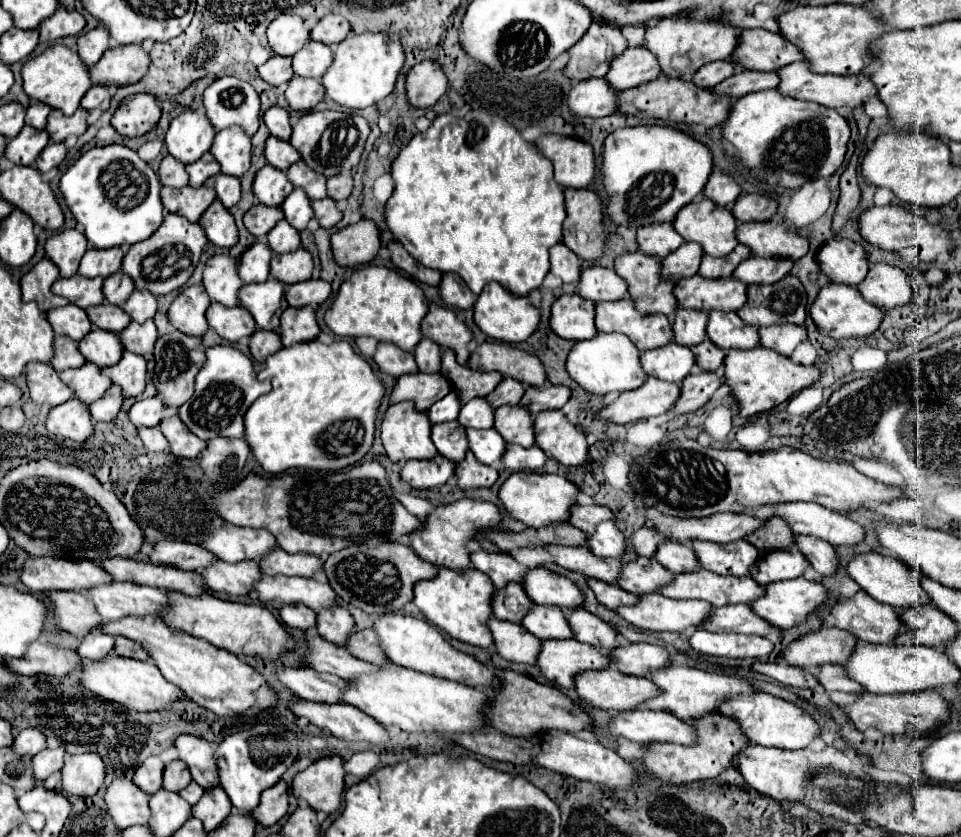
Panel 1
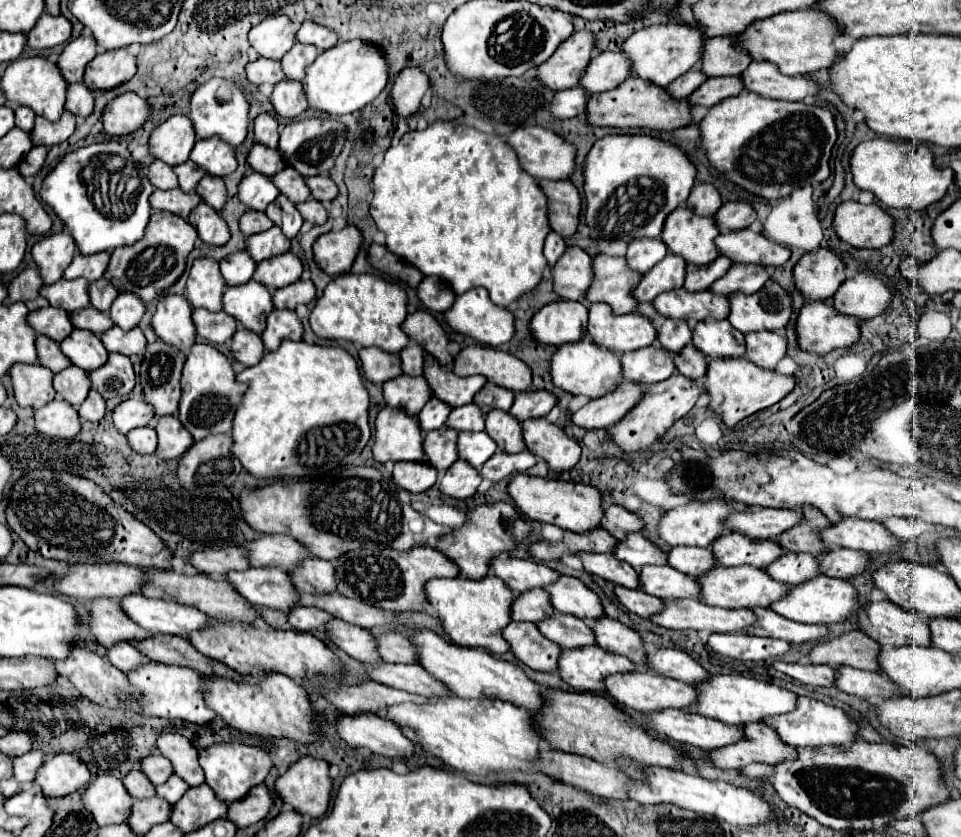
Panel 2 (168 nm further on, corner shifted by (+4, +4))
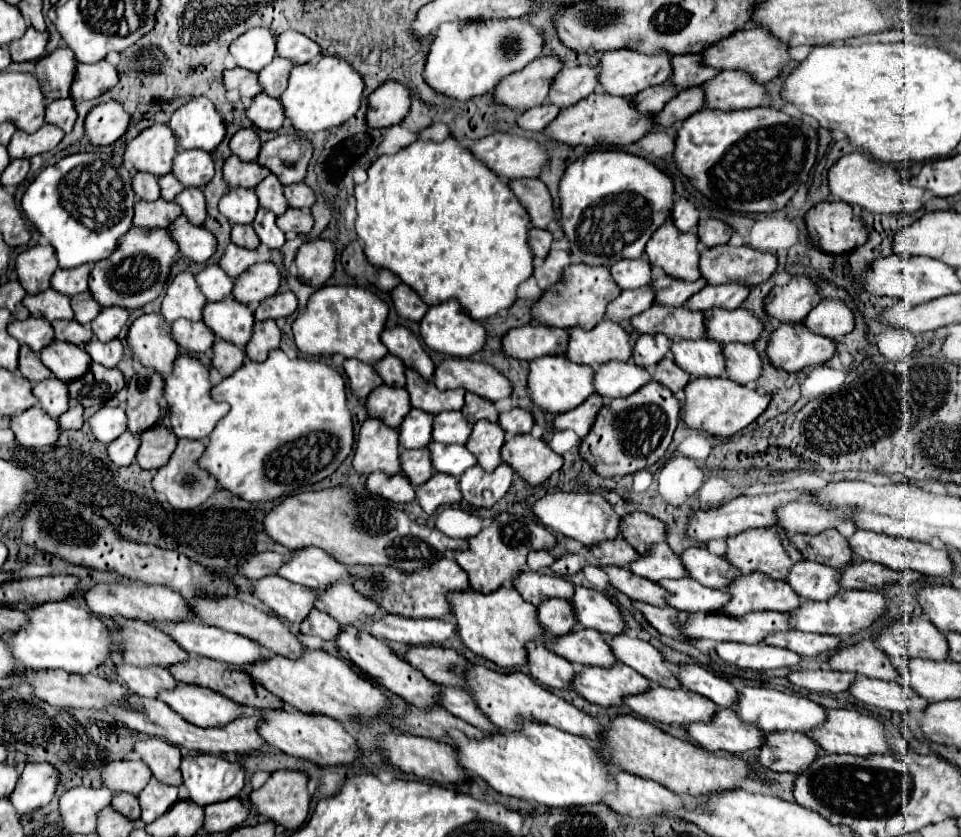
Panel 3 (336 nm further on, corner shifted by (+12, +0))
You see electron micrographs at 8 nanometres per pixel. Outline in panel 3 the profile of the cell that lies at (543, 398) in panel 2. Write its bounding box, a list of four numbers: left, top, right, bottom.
[500,410,534,434]

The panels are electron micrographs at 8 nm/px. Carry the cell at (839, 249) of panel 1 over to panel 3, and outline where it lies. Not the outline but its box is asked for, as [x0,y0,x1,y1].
[764,276,816,322]

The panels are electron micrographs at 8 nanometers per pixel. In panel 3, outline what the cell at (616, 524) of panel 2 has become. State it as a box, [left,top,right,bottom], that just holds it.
[622,512,666,554]

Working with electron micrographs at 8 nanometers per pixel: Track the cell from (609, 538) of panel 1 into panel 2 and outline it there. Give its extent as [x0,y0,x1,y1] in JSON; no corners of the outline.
[612,532,666,570]

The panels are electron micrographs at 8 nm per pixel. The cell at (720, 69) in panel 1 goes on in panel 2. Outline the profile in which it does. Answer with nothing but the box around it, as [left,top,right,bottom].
[668,70,706,98]

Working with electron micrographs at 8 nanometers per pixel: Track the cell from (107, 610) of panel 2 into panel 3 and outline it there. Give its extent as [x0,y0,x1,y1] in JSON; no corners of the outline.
[116,620,190,668]

